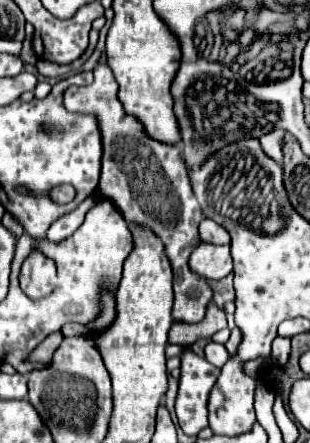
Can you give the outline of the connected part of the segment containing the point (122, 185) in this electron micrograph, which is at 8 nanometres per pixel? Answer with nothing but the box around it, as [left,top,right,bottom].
[65,64,213,322]

